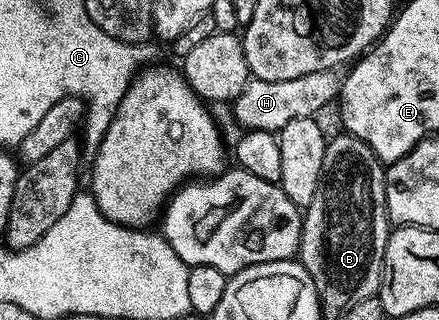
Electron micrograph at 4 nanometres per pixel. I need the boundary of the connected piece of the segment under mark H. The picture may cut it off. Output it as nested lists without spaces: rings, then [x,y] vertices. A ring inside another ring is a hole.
[[[337,70],[311,72],[311,76],[295,76],[295,80],[259,80],[250,77],[241,95],[232,102],[238,124],[245,130],[280,132],[291,120],[320,115],[320,110],[341,93],[343,78]]]

